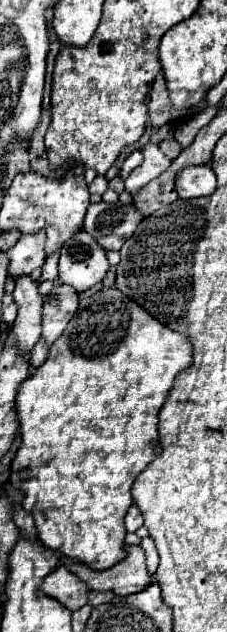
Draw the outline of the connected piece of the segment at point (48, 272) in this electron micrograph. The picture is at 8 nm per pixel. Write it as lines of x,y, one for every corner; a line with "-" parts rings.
59,246
47,258
46,264
42,267
41,281
55,281
58,275
58,261
61,253
62,246

